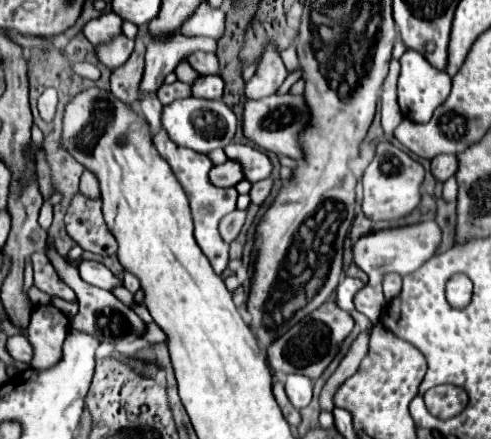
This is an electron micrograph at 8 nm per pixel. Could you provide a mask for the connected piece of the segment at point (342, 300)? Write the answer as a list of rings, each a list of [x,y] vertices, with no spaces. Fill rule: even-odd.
[[[345,276],[339,286],[337,286],[337,306],[345,312],[353,312],[355,310],[355,294],[365,286],[363,280],[359,278],[351,278],[351,276]]]

